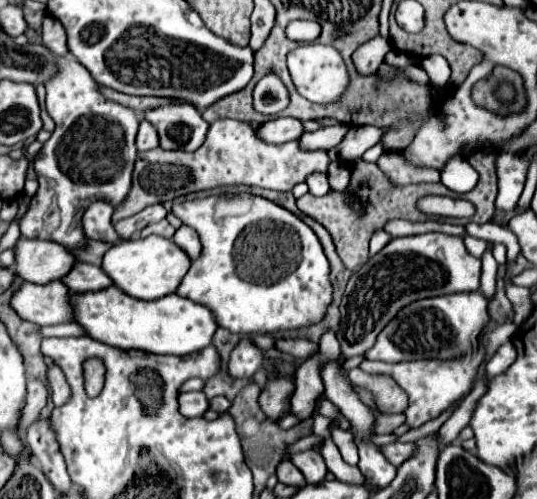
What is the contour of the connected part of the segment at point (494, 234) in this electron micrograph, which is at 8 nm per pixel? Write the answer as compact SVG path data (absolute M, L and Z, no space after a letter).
M468 223L466 225L466 231L468 235L476 237L476 231L480 233L480 239L486 239L488 243L504 243L506 249L508 249L508 263L514 263L514 259L520 255L520 249L518 249L518 239L514 237L514 233L506 231L506 227L502 225L496 225L496 223L486 223L486 225L474 225L474 223Z

